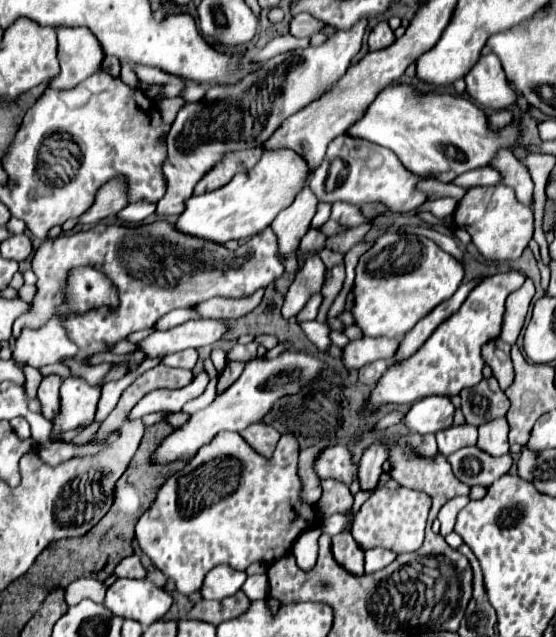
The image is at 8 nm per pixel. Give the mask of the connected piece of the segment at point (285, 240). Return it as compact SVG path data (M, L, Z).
M305 186L305 190L297 194L295 202L285 210L281 210L281 214L277 214L277 218L273 220L271 228L279 238L279 250L285 258L287 272L291 272L291 262L293 262L293 258L289 256L293 256L293 250L299 246L299 240L307 234L318 202L315 194Z

